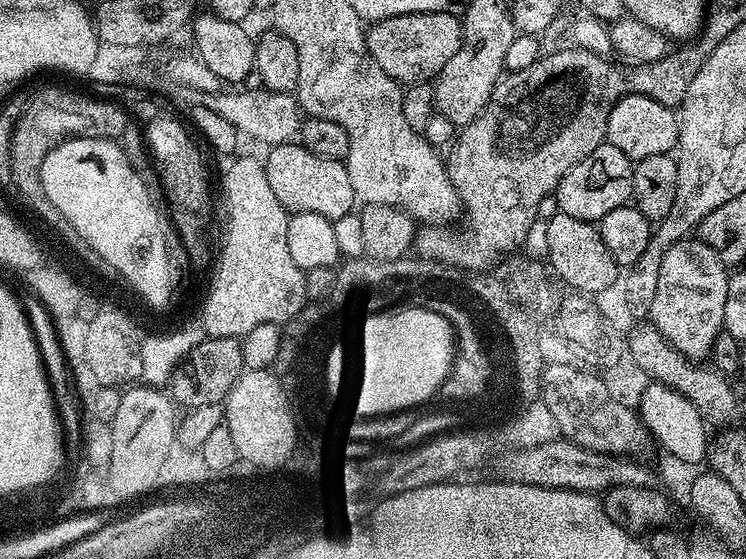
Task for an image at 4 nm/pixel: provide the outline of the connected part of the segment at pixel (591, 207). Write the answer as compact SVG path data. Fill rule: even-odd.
M602 143L594 154L586 154L578 166L574 166L556 187L557 206L559 211L570 214L570 218L579 220L600 221L610 210L625 207L632 200L632 169L634 161L618 146Z

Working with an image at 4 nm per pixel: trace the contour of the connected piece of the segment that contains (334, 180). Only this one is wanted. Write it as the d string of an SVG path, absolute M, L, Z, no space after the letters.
M298 142L274 144L267 152L268 157L263 157L262 160L266 182L270 182L274 198L278 198L278 202L282 202L289 213L322 214L322 218L333 221L357 207L358 201L354 186L350 186L347 163L318 158L318 154L310 154L310 150L306 150Z

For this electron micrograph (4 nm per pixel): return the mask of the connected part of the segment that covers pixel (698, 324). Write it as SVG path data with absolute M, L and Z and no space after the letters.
M698 238L679 240L663 254L657 289L654 292L649 315L655 327L688 359L705 359L711 353L714 338L723 331L729 275L726 265L718 258L717 252Z

